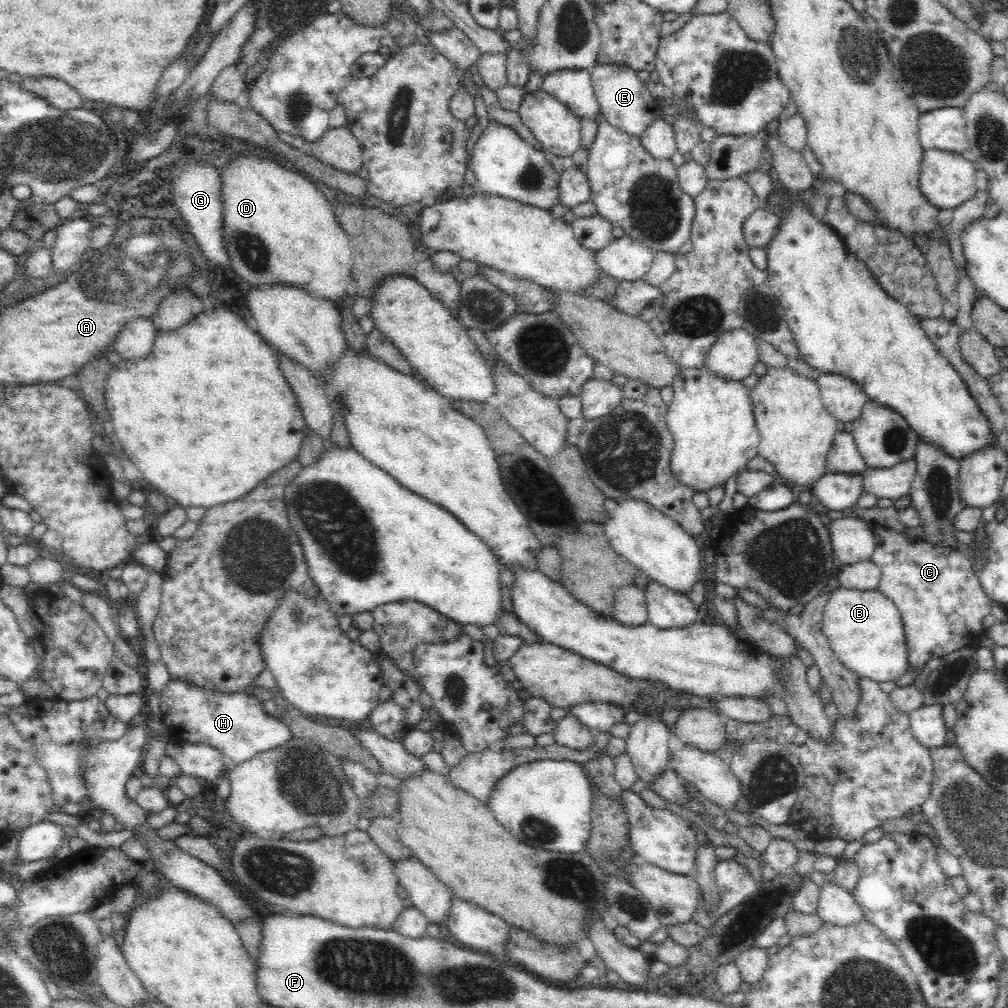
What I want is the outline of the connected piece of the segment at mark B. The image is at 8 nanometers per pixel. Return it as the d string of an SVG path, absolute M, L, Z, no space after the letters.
M834 589L826 603L822 627L837 660L859 677L879 683L896 682L910 669L902 616L896 604L879 589Z

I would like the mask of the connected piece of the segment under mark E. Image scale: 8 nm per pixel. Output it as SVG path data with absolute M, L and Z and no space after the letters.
M597 63L591 68L591 79L601 114L612 127L621 132L640 138L661 117L659 100L648 91L646 84L638 79L636 71L628 65Z

